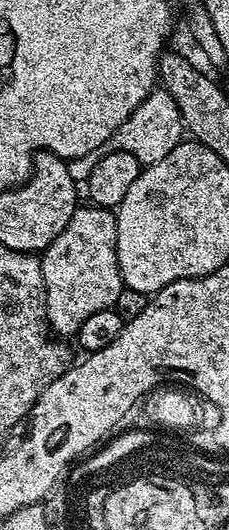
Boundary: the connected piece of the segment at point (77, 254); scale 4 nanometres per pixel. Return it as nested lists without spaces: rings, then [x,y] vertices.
[[[77,206],[74,217],[70,217],[66,229],[62,229],[62,233],[58,233],[58,237],[54,237],[54,241],[50,241],[48,248],[40,255],[42,281],[46,289],[48,326],[60,337],[76,336],[82,321],[86,321],[86,317],[94,313],[102,313],[102,309],[107,307],[115,308],[118,293],[122,293],[125,289],[116,252],[115,214],[106,207],[87,206]]]

